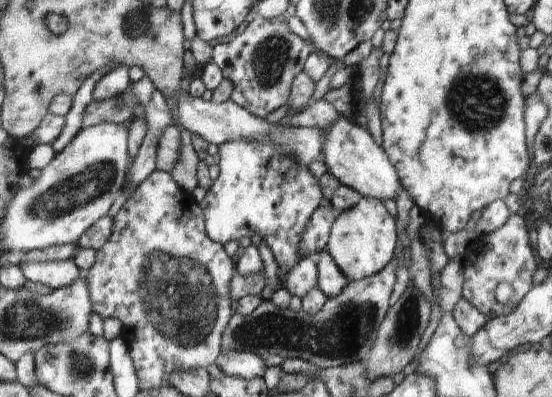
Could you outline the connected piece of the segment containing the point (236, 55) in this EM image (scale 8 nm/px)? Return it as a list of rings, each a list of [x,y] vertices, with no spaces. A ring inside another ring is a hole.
[[[256,16],[242,34],[213,44],[211,62],[221,68],[223,78],[233,84],[230,100],[264,119],[288,102],[294,77],[303,72],[304,63],[314,50],[312,43],[290,32],[286,18],[264,20]]]

